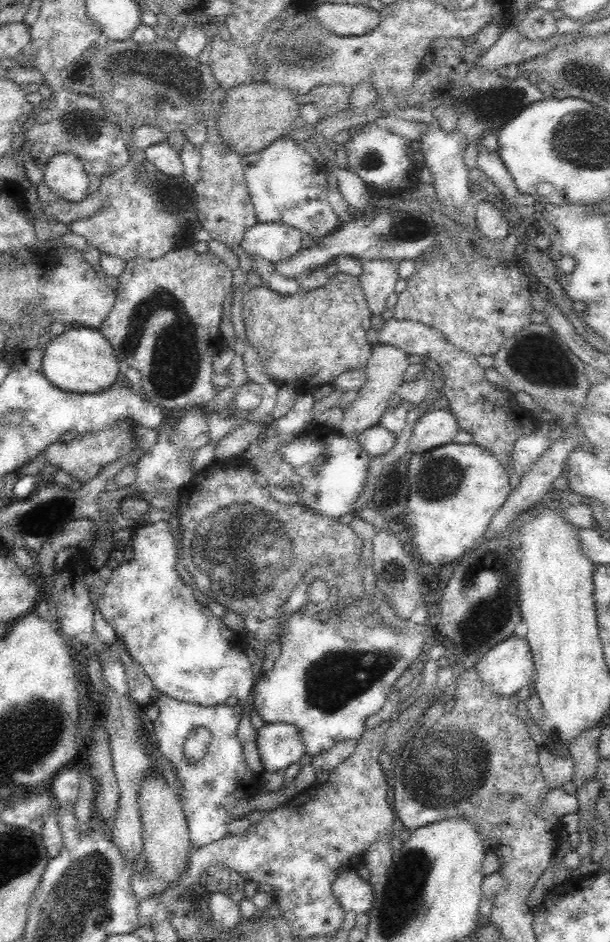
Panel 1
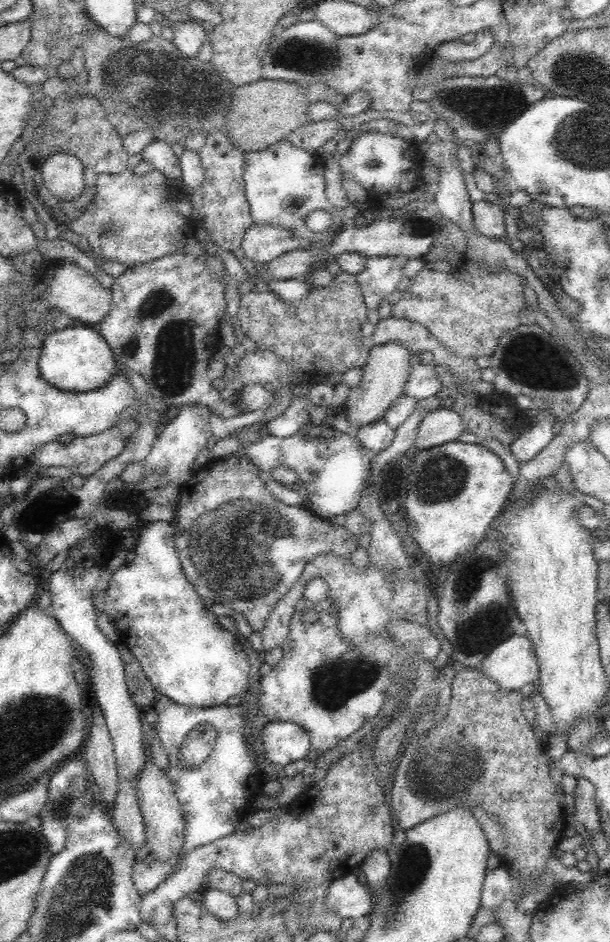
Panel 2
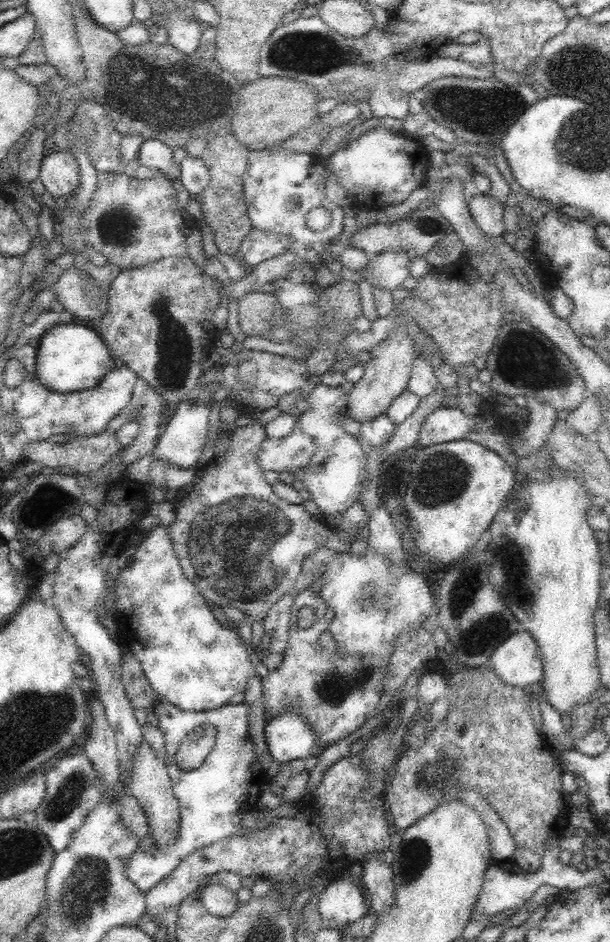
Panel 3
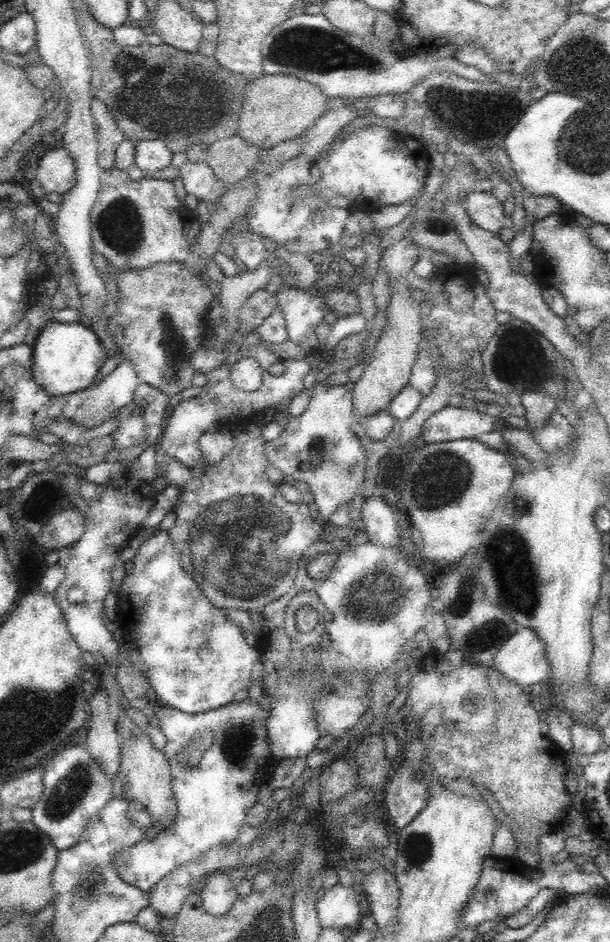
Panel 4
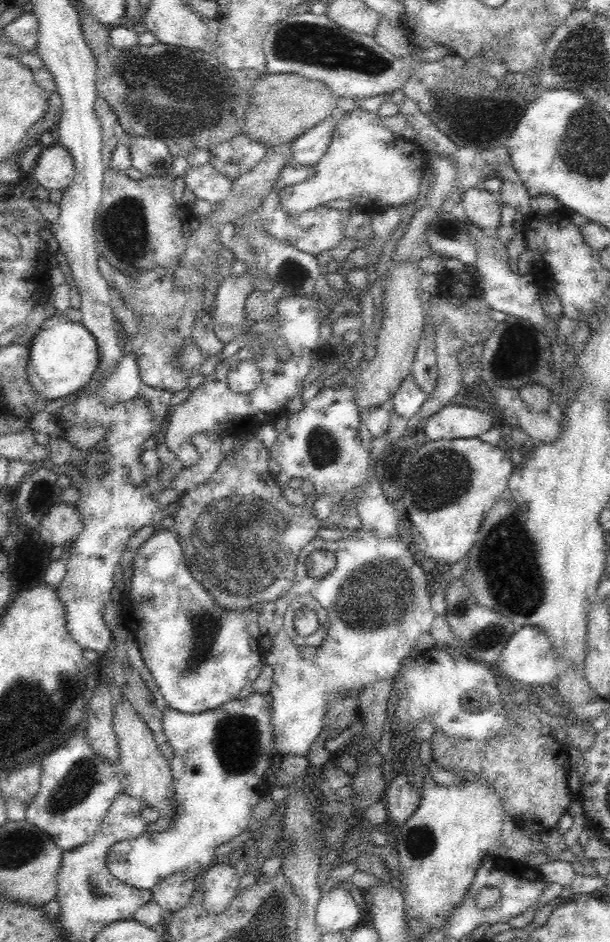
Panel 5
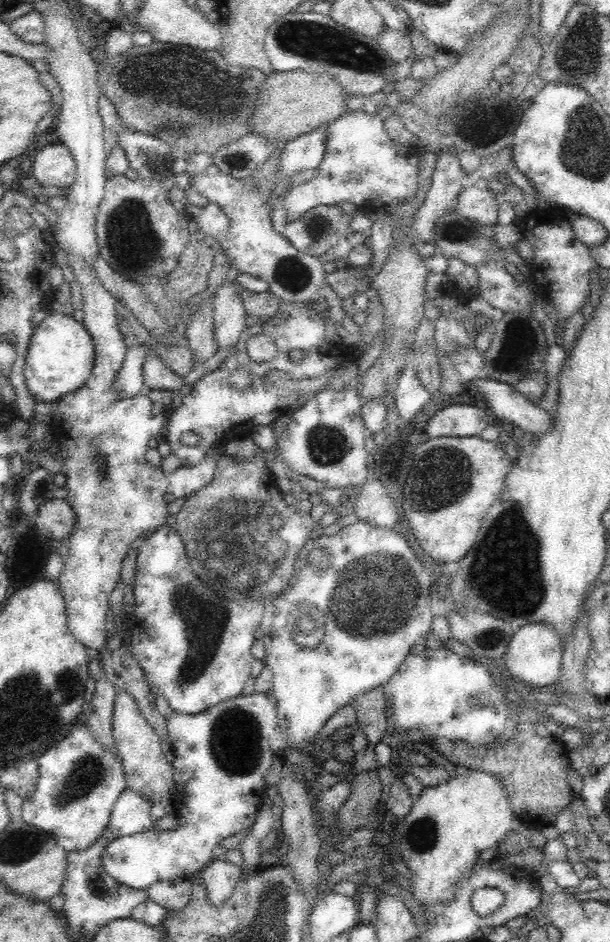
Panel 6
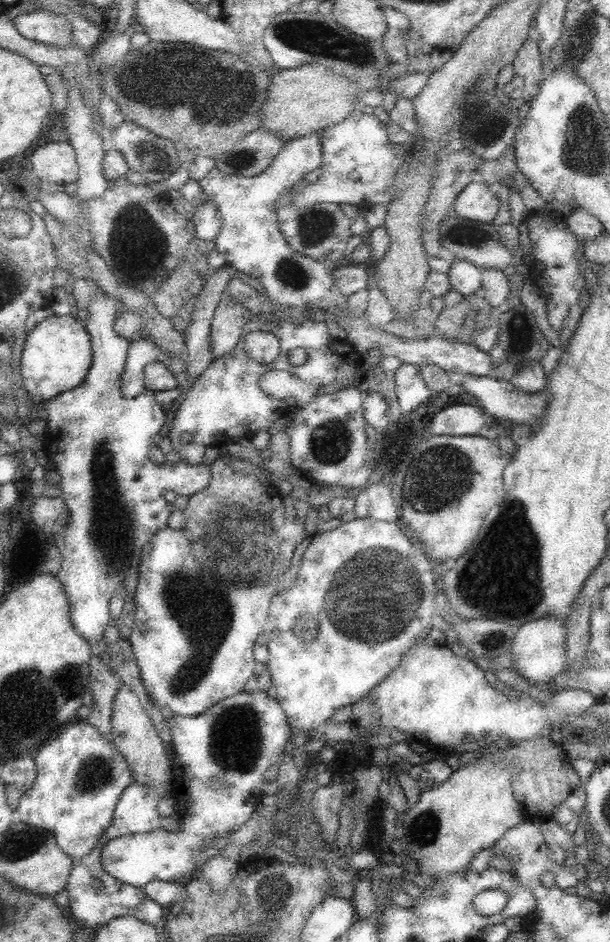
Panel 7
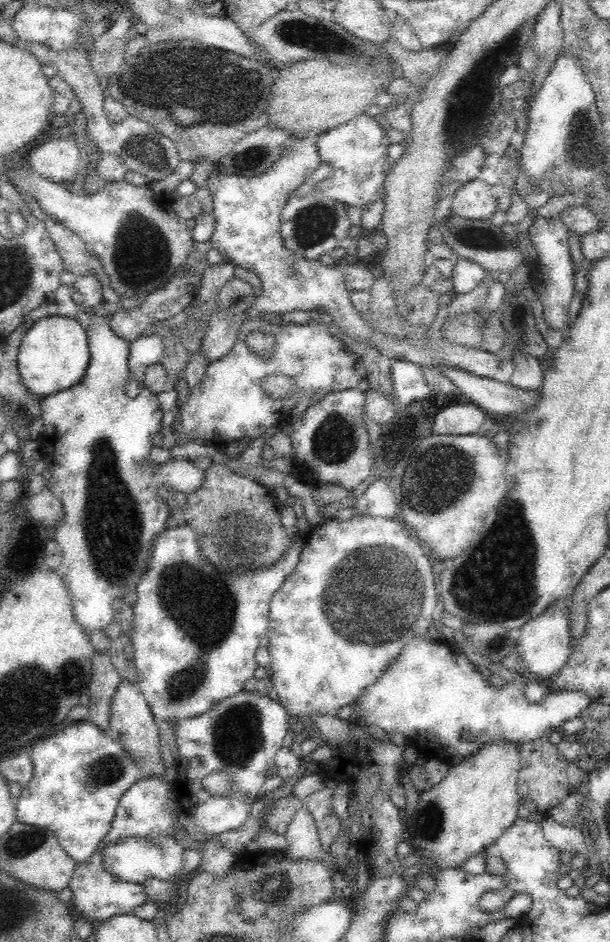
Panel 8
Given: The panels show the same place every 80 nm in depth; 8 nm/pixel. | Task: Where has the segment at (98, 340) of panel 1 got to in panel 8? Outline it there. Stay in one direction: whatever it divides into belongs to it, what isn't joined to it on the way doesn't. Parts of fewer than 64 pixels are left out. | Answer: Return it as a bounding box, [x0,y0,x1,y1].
[17,314,89,397]

